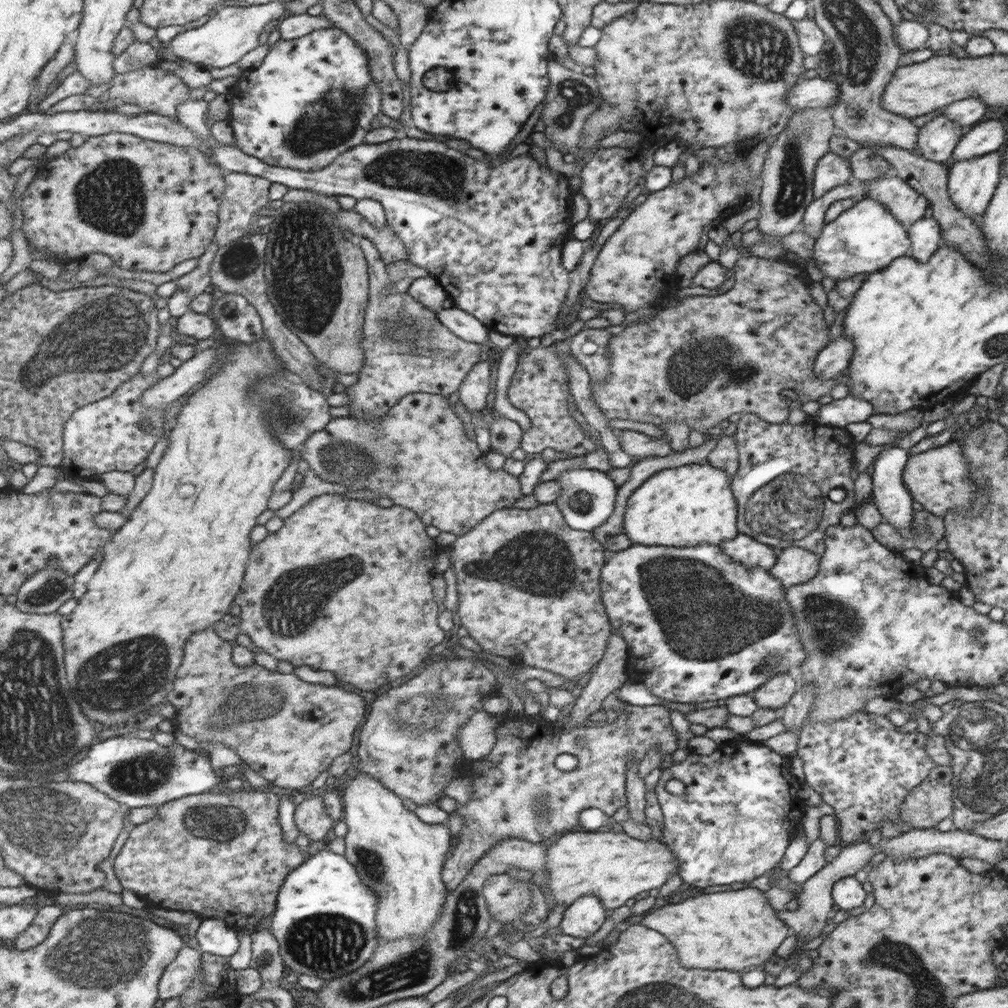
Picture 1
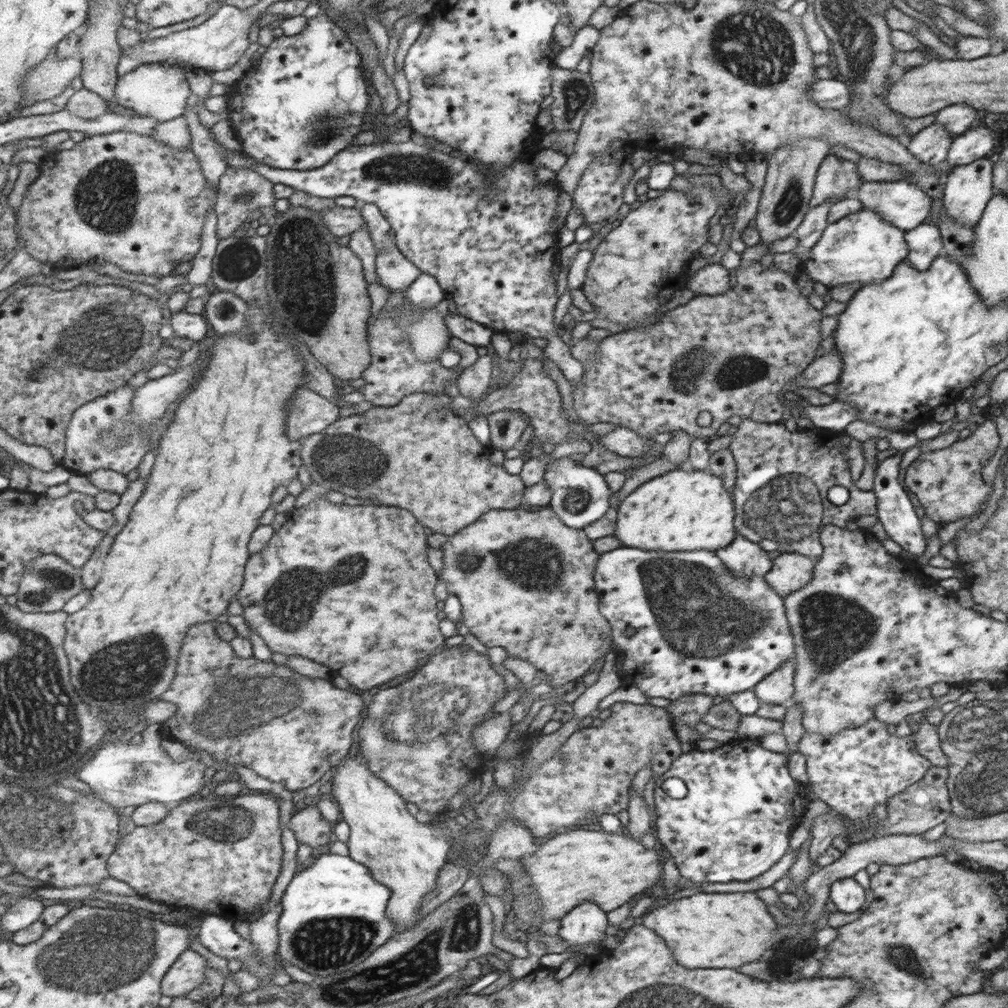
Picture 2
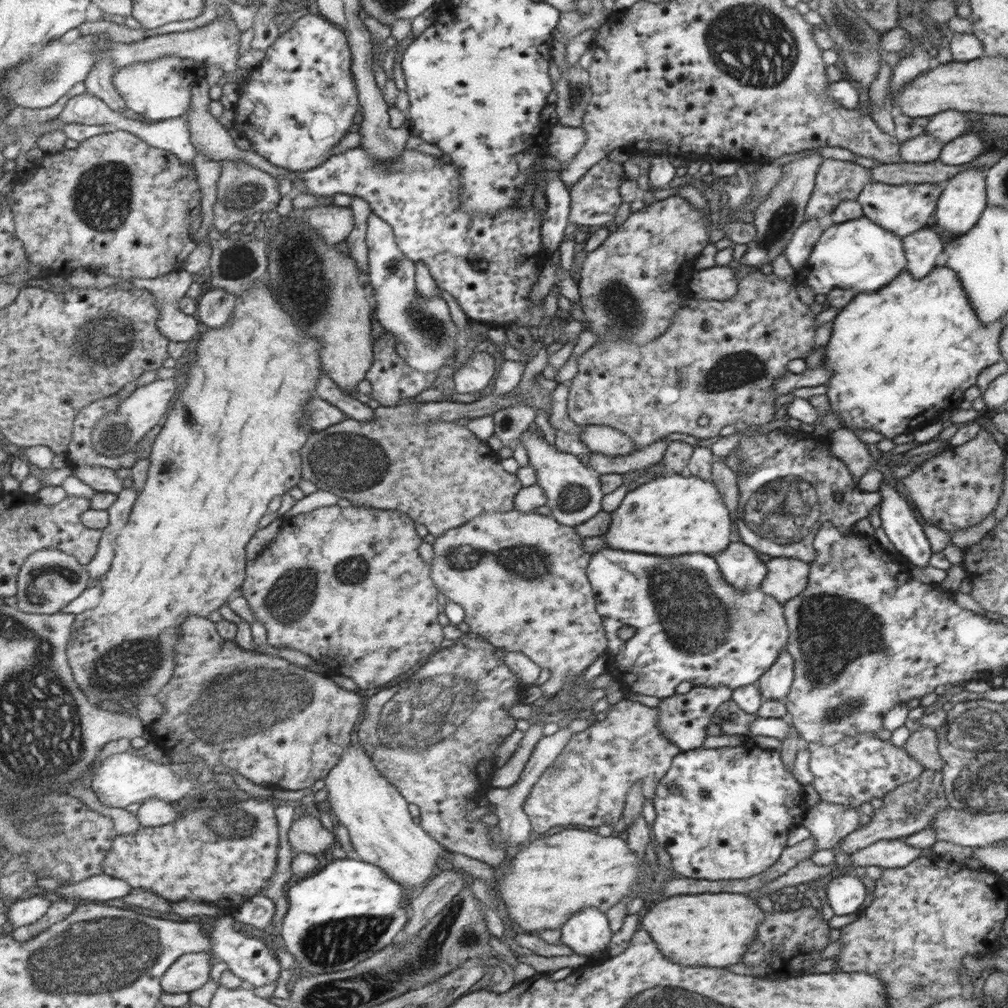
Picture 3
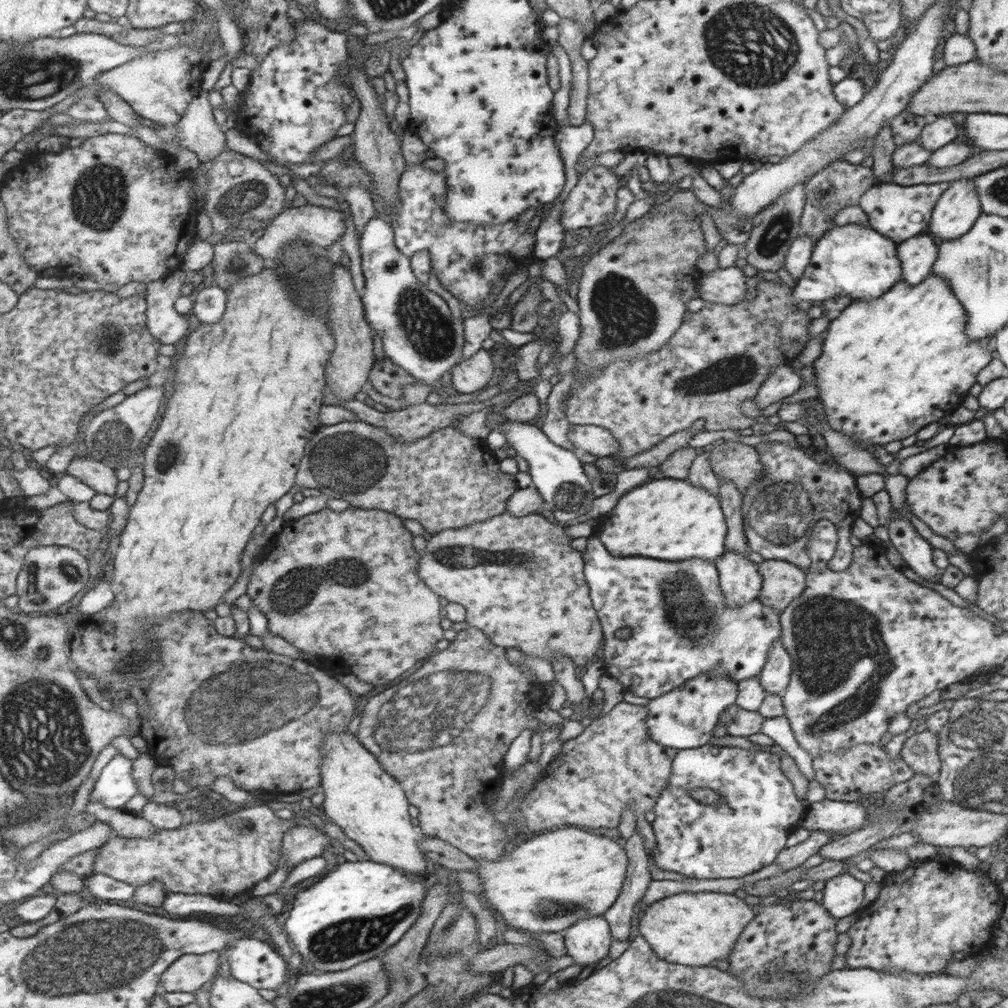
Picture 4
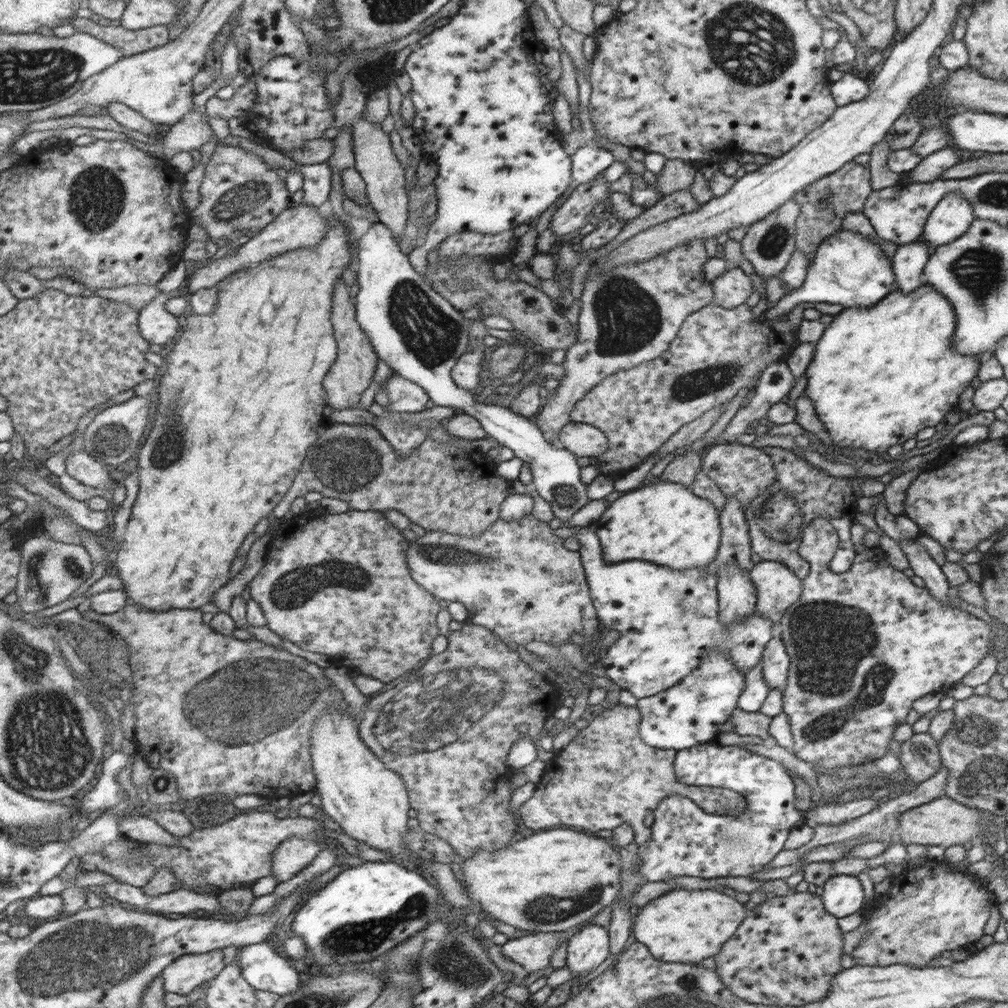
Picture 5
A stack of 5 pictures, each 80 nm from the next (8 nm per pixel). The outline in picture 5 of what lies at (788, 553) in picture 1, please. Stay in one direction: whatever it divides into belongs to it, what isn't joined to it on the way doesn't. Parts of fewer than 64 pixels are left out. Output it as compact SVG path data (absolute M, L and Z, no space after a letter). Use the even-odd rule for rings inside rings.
M767 560L753 564L748 576L757 592L754 610L777 626L783 613L801 598L802 581L786 565Z

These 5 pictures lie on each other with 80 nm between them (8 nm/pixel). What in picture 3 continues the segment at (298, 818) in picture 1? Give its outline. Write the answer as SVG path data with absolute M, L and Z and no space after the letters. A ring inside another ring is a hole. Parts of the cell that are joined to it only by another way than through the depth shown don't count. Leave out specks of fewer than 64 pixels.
M307 815L297 819L288 832L288 840L294 848L294 854L319 855L337 841L334 831L327 830L324 824L321 824L319 818Z

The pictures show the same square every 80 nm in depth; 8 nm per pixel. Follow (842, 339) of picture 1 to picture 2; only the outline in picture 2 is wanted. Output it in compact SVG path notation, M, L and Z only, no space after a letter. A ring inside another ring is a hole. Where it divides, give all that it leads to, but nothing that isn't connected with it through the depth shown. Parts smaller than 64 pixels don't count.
M833 348L829 353L817 357L797 379L791 381L791 384L796 391L804 391L806 388L818 389L824 384L835 383L841 371L840 354Z

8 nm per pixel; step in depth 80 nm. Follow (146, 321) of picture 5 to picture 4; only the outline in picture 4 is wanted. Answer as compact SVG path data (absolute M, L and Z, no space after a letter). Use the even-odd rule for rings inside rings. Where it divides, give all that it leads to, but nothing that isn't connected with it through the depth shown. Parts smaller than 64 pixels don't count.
M179 268L175 273L159 281L147 282L147 326L161 344L175 344L191 330L182 314L175 311L175 302L181 296L186 281L185 272Z

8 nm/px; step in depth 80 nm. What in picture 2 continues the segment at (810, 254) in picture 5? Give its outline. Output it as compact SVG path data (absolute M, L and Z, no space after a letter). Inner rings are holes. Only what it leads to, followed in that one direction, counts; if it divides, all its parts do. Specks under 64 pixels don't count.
M833 154L827 155L814 179L812 204L816 207L828 199L834 202L835 198L842 198L858 188L862 181L855 163Z

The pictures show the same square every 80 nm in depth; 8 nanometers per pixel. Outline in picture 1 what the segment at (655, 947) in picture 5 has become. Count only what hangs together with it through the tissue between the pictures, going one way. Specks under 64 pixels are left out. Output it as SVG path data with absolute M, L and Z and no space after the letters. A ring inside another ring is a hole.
M752 887L701 894L679 904L667 904L645 912L640 924L655 929L655 932L663 932L662 935L679 948L679 960L683 960L687 968L727 968L733 972L739 972L741 968L741 972L751 969L745 966L763 966L791 933L775 917L773 908L767 904L761 891Z

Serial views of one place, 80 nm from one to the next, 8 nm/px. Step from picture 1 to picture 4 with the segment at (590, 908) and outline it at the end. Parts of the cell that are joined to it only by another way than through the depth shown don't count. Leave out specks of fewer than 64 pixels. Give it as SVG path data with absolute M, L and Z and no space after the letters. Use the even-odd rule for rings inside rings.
M594 914L577 919L562 931L566 955L584 971L587 971L587 966L595 966L595 962L606 958L612 937L607 923L605 917Z

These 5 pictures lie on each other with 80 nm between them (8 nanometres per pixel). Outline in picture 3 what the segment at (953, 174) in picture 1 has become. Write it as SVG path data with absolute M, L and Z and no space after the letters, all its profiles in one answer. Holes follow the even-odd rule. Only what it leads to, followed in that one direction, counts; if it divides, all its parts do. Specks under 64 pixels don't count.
M966 168L953 178L943 183L943 190L937 199L935 224L939 230L948 230L950 234L965 234L971 227L976 226L978 219L986 208L985 168Z

